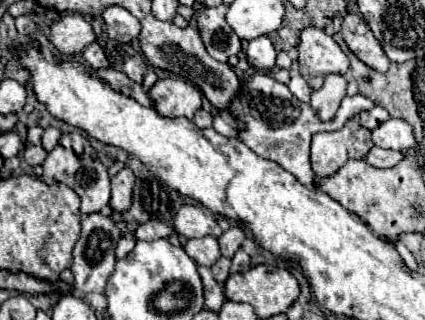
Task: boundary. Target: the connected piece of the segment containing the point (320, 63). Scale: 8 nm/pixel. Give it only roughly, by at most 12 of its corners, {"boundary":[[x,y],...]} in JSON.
{"boundary":[[307,27],[299,71],[319,89],[325,75],[347,73],[349,59],[325,29]]}

